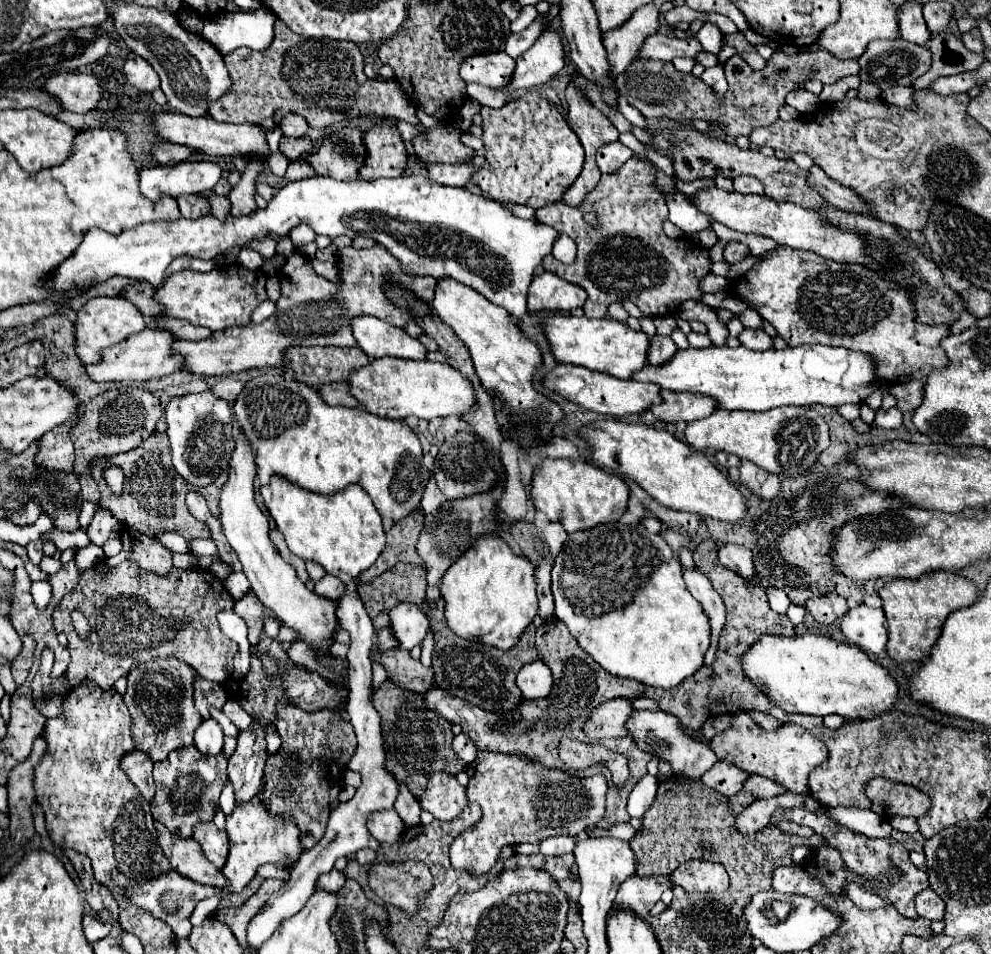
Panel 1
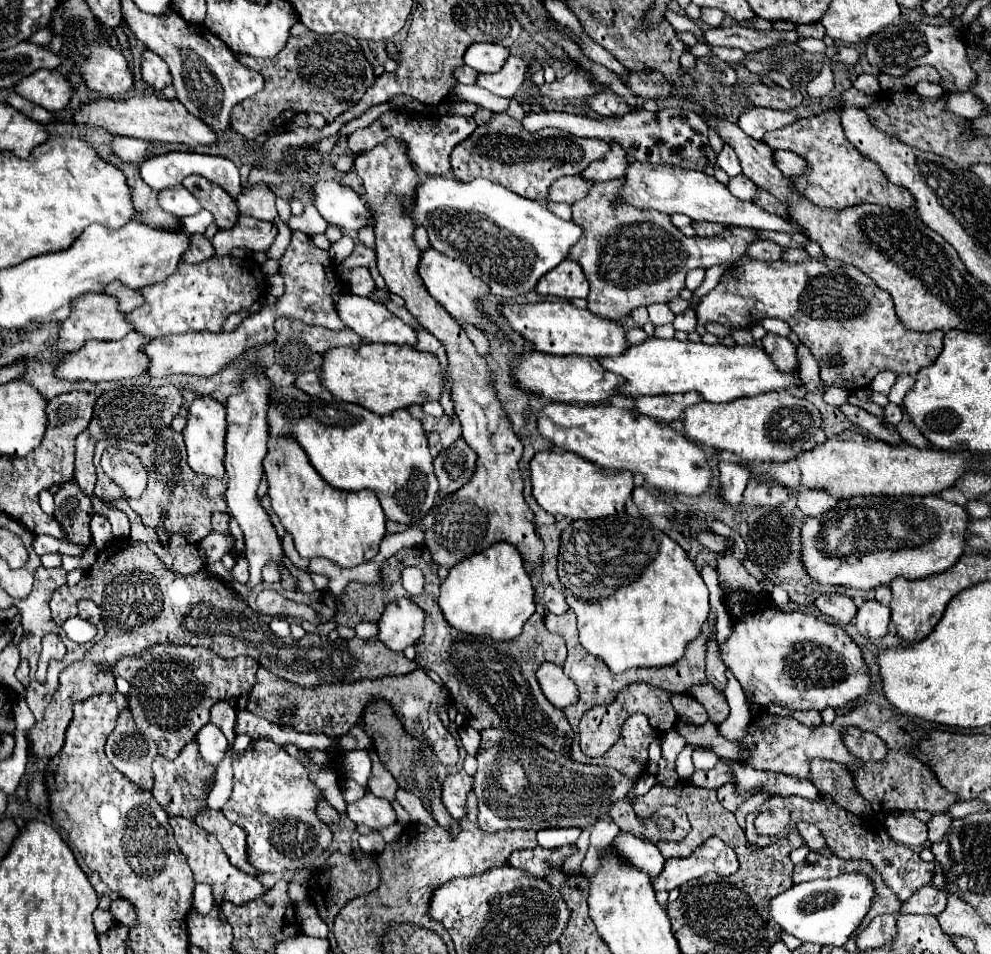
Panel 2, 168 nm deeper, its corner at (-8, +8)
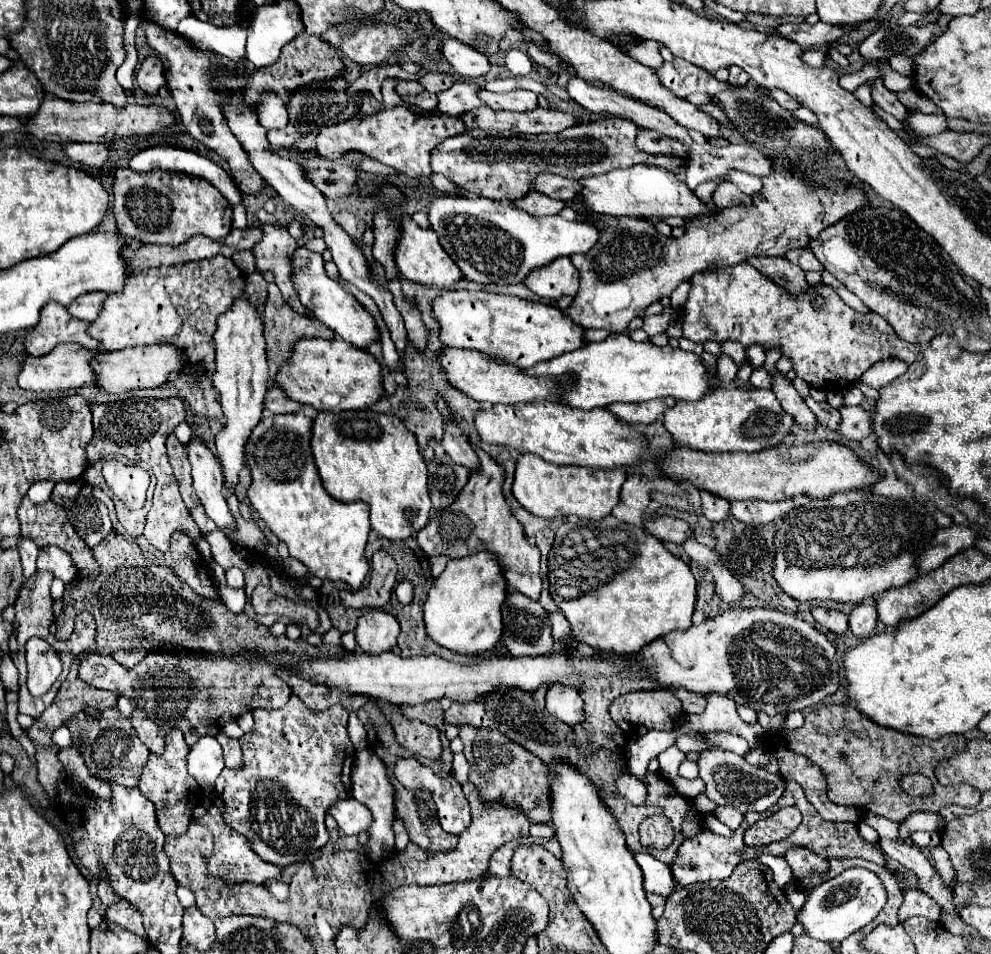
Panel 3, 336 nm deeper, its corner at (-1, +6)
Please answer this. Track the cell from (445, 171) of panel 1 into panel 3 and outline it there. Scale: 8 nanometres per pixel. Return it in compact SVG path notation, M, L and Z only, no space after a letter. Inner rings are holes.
M393 107L369 117L355 115L349 121L327 127L319 133L317 143L319 143L319 155L323 155L325 159L337 159L341 157L341 153L357 149L367 157L417 179L431 175L431 163L429 163L431 149L439 145L443 139L459 133L465 133L463 121L459 117L419 117L407 111L405 107Z

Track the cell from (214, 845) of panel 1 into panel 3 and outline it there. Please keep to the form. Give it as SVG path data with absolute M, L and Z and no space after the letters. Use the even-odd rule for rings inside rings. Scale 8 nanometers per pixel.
M211 807L207 811L207 815L203 815L203 817L197 819L197 823L209 827L211 833L213 833L213 839L215 839L213 855L209 859L209 871L213 875L225 877L229 885L243 883L243 881L251 881L251 883L263 885L265 881L269 881L269 879L273 879L273 877L277 877L281 873L279 867L275 867L275 865L265 863L263 859L259 859L259 855L255 855L255 851L249 847L249 841L243 835L239 835L237 831L233 831L231 827L225 825L225 821L223 821L223 817L221 817L221 813L219 813L217 807Z

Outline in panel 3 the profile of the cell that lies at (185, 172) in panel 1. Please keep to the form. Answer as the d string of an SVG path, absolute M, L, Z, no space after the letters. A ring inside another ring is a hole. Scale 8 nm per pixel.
M155 145L137 153L129 161L129 167L139 173L163 169L163 171L179 171L179 173L195 175L215 185L231 205L241 203L241 191L235 187L235 183L231 183L231 175L221 165L193 151L167 147L167 145Z

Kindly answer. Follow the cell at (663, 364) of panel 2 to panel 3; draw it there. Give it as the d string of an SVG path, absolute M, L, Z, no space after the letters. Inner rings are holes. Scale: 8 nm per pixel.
M609 335L601 343L587 343L581 349L563 353L555 359L537 363L531 369L525 369L529 375L575 375L575 385L563 395L563 403L577 409L595 409L607 407L611 403L641 403L659 397L675 397L685 401L699 401L707 391L713 391L717 373L711 373L703 365L701 357L683 351L657 347L649 343L637 343L629 335Z

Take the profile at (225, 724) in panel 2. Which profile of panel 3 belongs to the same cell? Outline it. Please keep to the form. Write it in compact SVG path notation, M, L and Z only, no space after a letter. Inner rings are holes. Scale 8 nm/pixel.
M217 733L215 739L221 743L223 747L223 757L225 757L225 765L227 767L241 767L243 759L241 759L241 747L237 739L229 739L225 733Z

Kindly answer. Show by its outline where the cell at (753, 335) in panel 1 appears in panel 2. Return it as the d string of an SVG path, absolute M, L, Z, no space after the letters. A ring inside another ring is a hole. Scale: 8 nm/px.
M768 333L762 341L764 351L776 359L776 367L782 369L784 373L794 373L798 369L798 359L796 359L796 347L790 343L786 337L778 337Z

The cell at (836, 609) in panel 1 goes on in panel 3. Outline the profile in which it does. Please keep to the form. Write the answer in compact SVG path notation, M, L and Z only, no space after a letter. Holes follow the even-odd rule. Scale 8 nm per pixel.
M813 607L811 613L813 613L813 619L825 629L829 629L837 635L843 635L847 631L847 615L841 611L825 609L825 607Z

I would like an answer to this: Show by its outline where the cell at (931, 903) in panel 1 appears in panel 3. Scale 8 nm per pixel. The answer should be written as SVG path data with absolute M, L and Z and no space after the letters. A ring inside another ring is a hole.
M905 889L903 891L903 905L897 913L897 919L899 919L899 925L909 919L909 917L927 917L931 921L939 921L941 917L941 907L927 895L923 893L921 889Z

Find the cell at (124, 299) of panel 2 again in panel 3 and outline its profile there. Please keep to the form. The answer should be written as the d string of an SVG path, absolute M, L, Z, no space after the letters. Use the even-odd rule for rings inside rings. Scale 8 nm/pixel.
M101 291L85 293L69 305L69 313L77 319L83 319L83 321L91 323L99 317L99 311L103 309L105 299L107 299L107 293L101 293Z

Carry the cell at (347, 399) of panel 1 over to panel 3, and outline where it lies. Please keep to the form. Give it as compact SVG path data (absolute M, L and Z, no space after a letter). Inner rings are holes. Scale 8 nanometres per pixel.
M273 385L267 391L267 399L265 399L265 407L273 413L297 413L303 409L303 403L295 403L291 399L287 399L285 391L279 385Z

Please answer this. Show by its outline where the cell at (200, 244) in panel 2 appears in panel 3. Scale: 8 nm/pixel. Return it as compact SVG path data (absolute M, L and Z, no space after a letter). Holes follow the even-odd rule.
M119 167L115 171L113 193L113 215L119 231L139 243L179 247L195 235L202 234L219 240L231 231L233 207L227 199L223 199L223 195L205 179L187 173L171 173L161 169L137 173L129 167Z

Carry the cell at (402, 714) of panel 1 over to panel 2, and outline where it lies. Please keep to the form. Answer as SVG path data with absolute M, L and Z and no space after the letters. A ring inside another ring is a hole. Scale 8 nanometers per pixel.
M386 701L384 703L372 703L370 707L364 709L364 731L372 737L374 749L380 755L380 761L392 773L392 777L398 781L398 787L404 787L404 789L412 791L416 797L420 797L422 805L432 813L434 821L440 827L448 829L450 837L458 837L460 825L446 811L442 797L440 797L440 791L442 791L442 781L446 779L446 775L460 771L462 763L458 763L454 767L438 765L438 757L434 757L434 753L422 749L422 745L418 745L418 741L414 741L410 735L404 733L404 729L400 727L400 721L394 717L394 713L386 705Z

